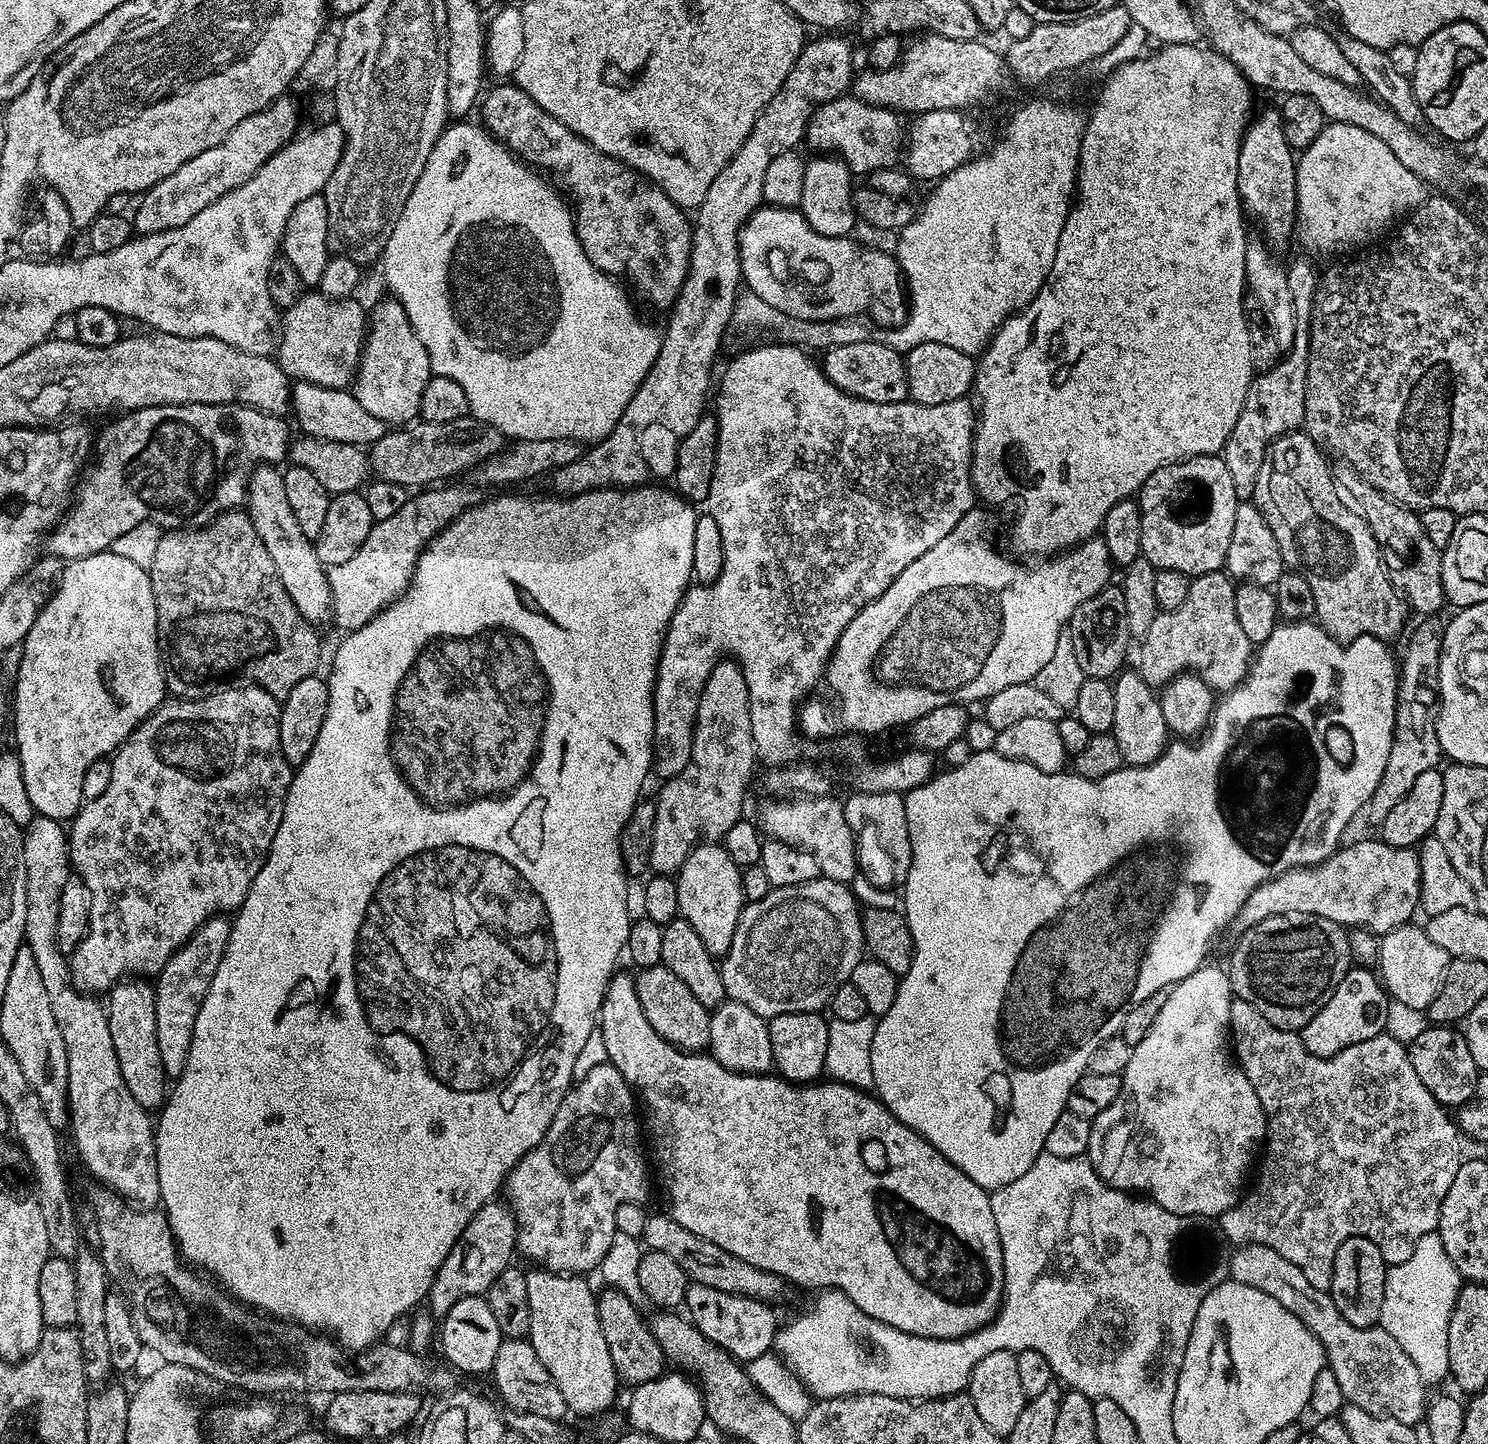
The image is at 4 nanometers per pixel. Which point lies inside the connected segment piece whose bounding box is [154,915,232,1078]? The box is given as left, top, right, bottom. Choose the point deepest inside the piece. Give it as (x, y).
(181, 986)

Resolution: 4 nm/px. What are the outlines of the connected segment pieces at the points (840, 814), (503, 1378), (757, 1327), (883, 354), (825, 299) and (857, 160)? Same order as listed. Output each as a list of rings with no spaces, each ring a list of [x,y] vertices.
[[[829,794],[769,799],[769,804],[760,812],[758,827],[765,837],[809,852],[818,862],[823,879],[848,884],[858,871],[856,834],[852,830],[850,817],[844,813],[843,803],[834,797]]]
[[[526,1338],[522,1340],[501,1339],[498,1355],[494,1357],[494,1366],[490,1379],[496,1383],[500,1396],[509,1409],[524,1411],[526,1414],[538,1414],[539,1417],[563,1421],[569,1415],[566,1398],[562,1398],[562,1390],[550,1378],[550,1370],[542,1366],[542,1358],[534,1354],[534,1346]]]
[[[689,1283],[684,1295],[683,1307],[686,1309],[688,1319],[696,1325],[699,1332],[706,1334],[710,1342],[722,1346],[741,1362],[752,1361],[759,1355],[773,1351],[778,1323],[776,1324],[775,1314],[768,1309],[771,1307],[763,1300],[726,1294],[722,1290],[714,1290],[714,1286]]]
[[[869,338],[850,342],[850,346],[834,346],[823,353],[822,367],[826,378],[843,392],[875,404],[893,404],[909,399],[908,366],[901,349],[891,348],[883,339]]]
[[[762,206],[744,223],[744,228],[740,231],[740,274],[749,293],[799,320],[856,318],[861,315],[859,312],[868,308],[869,314],[876,316],[880,324],[891,325],[899,321],[905,315],[906,304],[902,299],[900,265],[893,253],[860,252],[858,245],[848,243],[852,242],[846,242],[843,236],[818,234],[818,230],[814,230],[796,208]]]
[[[845,94],[818,106],[808,123],[806,144],[820,154],[835,154],[848,163],[848,169],[854,174],[876,172],[880,167],[888,168],[896,159],[901,159],[902,149],[906,144],[906,124],[903,124],[901,113],[890,108],[870,104],[856,94]]]

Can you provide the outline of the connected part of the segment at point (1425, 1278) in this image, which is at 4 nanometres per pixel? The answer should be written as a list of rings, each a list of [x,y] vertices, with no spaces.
[[[1439,1231],[1418,1238],[1414,1254],[1410,1254],[1406,1262],[1391,1265],[1386,1274],[1386,1294],[1382,1298],[1379,1327],[1384,1328],[1402,1350],[1406,1350],[1425,1385],[1440,1384],[1449,1379],[1450,1350],[1446,1350],[1446,1334],[1450,1330],[1450,1314],[1461,1287],[1462,1277],[1454,1262],[1450,1262],[1450,1254],[1446,1254]]]

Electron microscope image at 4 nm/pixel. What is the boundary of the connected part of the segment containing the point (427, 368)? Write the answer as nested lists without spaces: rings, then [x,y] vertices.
[[[387,298],[370,308],[370,327],[364,337],[360,367],[356,370],[354,395],[374,418],[382,418],[385,426],[408,426],[419,417],[422,390],[434,375],[430,354],[418,338],[406,310],[399,300]]]

